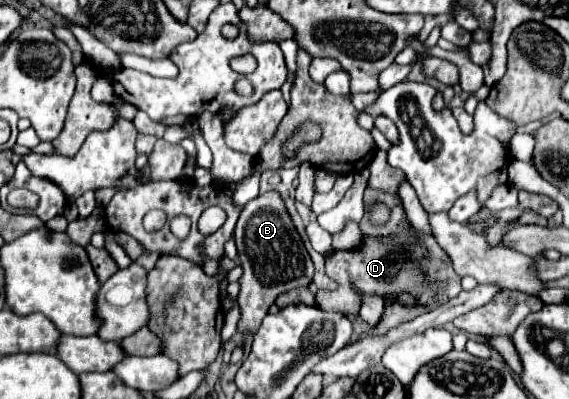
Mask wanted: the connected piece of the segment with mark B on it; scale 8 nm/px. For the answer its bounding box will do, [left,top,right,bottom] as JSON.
[235,192,313,336]

